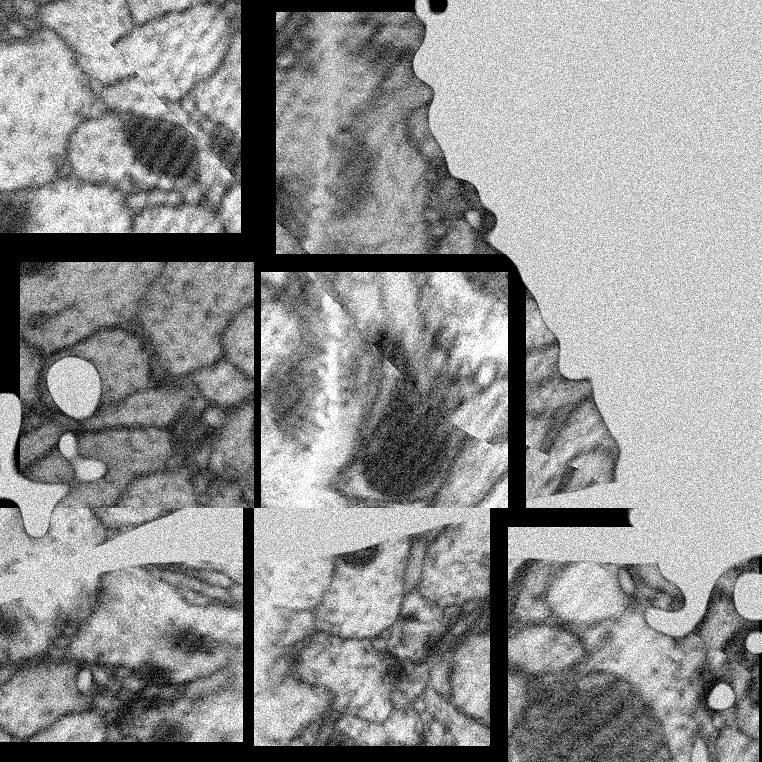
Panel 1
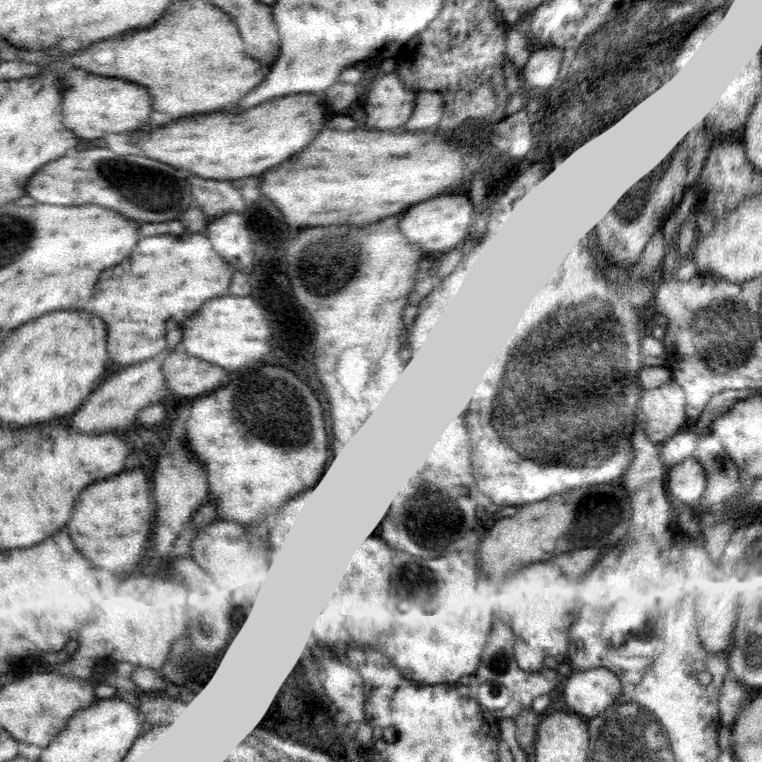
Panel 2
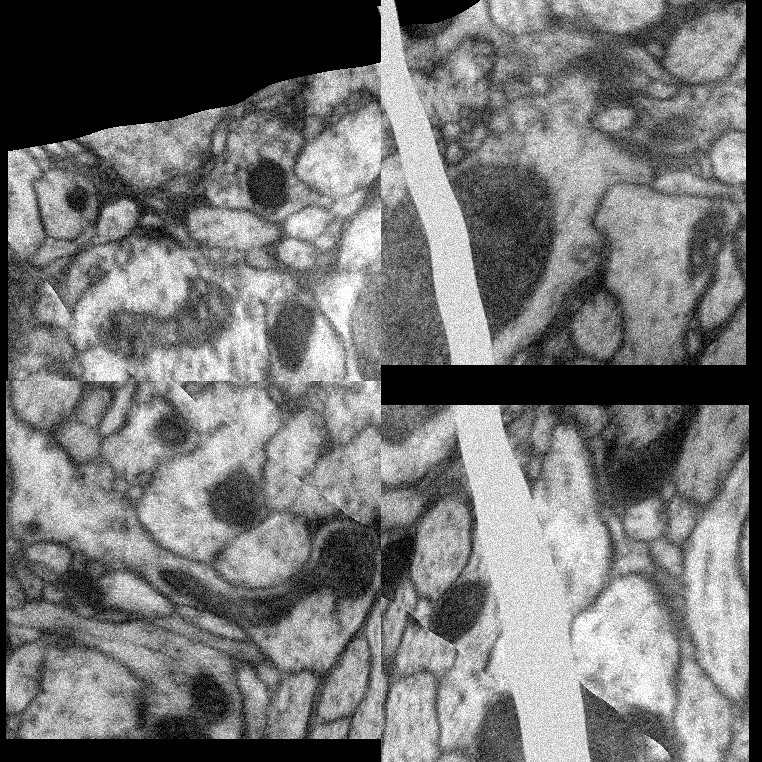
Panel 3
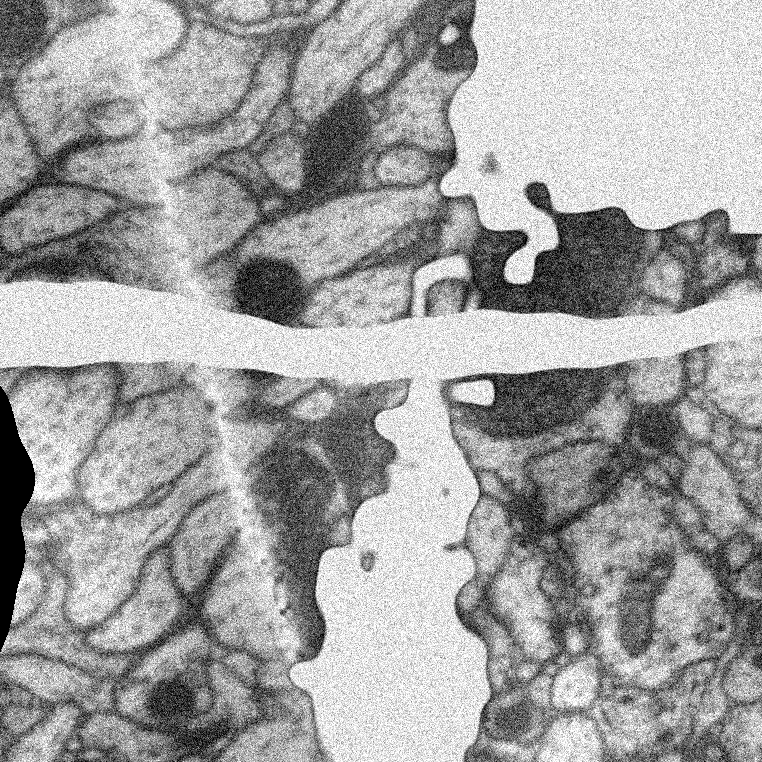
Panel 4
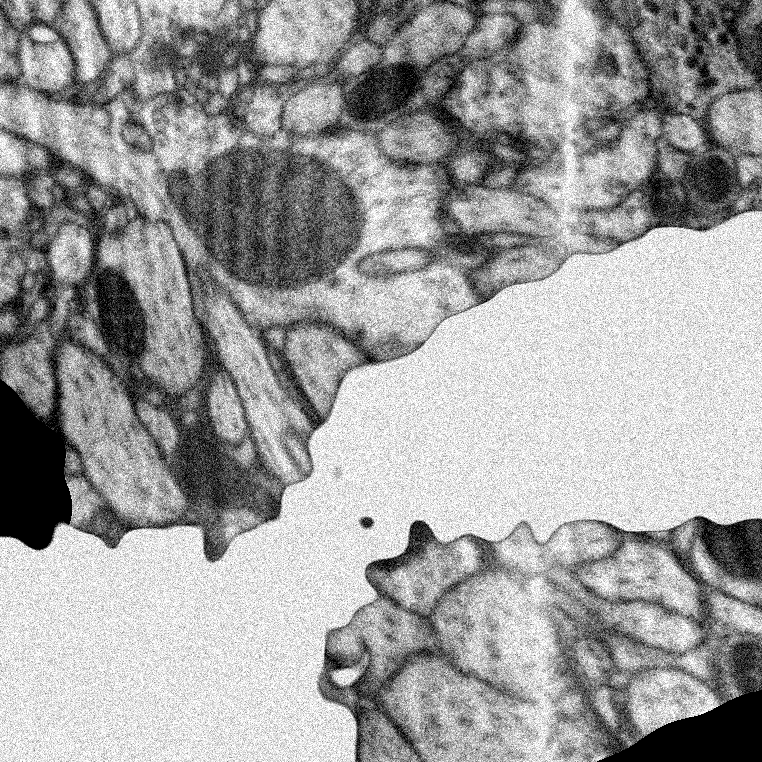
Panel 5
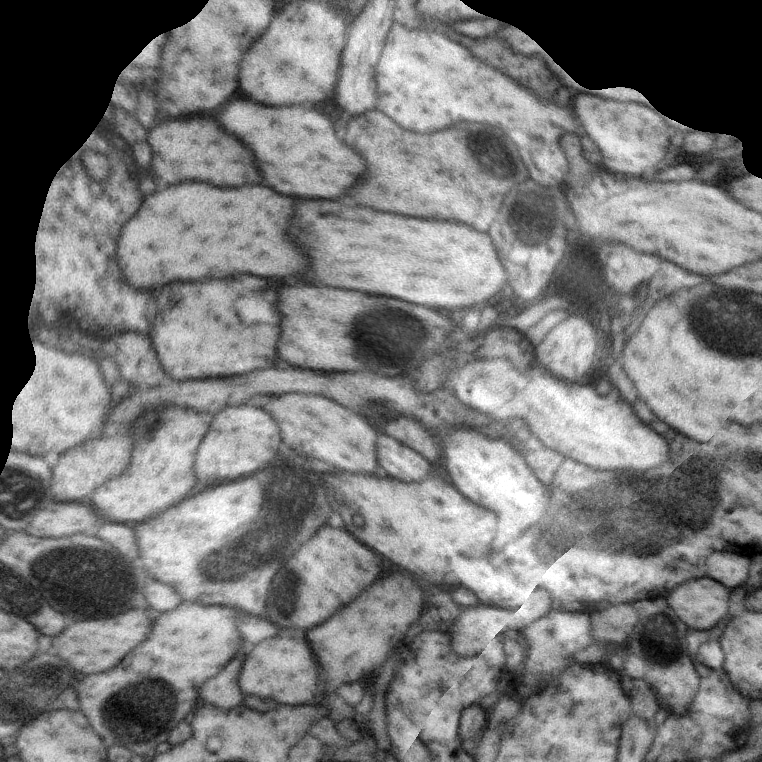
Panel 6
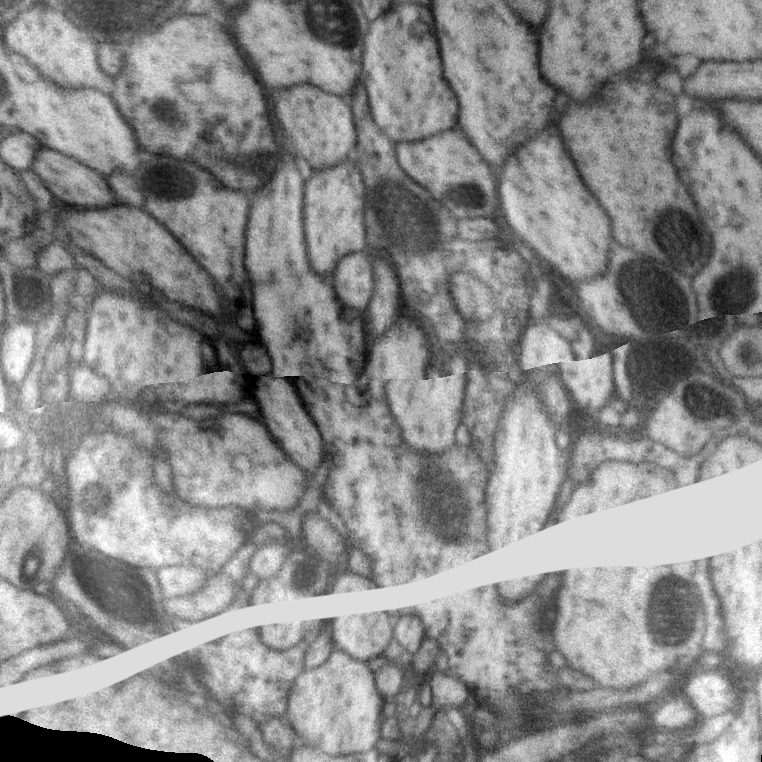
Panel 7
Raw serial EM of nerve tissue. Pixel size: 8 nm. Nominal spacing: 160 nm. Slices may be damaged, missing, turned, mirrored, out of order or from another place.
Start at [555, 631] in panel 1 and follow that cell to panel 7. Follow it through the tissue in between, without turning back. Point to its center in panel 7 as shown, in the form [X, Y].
[17, 350]

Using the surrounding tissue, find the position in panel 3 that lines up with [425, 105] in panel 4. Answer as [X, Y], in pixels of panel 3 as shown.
[665, 277]

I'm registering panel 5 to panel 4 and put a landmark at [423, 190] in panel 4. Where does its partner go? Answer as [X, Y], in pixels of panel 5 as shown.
[240, 361]

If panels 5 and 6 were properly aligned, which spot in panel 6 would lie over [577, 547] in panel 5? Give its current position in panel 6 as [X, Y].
[209, 447]

